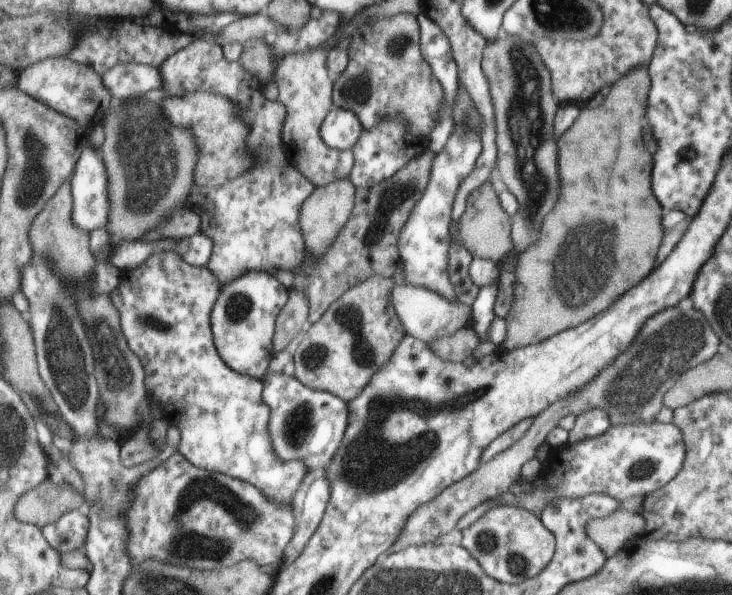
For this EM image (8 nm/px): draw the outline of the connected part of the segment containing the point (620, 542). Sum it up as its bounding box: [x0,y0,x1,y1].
[587,508,645,553]

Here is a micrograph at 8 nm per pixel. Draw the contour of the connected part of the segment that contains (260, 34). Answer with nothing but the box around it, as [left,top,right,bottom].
[212,12,286,47]

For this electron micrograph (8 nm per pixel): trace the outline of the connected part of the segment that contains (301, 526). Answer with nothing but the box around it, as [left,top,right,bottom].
[291,469,330,553]

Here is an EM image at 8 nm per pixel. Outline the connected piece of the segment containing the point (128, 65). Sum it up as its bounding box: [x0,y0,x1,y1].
[103,60,163,101]

